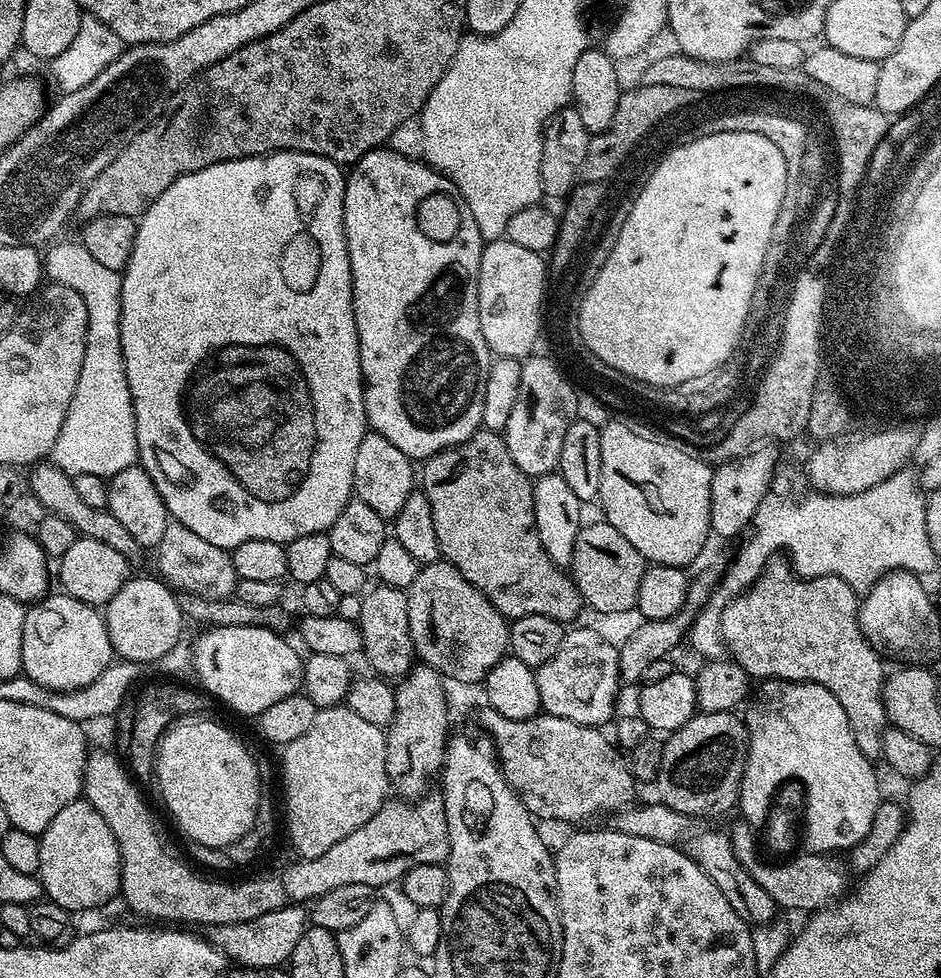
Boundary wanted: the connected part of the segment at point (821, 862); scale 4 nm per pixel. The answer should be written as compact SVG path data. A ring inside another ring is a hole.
M746 822L739 823L730 828L734 854L741 866L752 875L754 882L758 882L758 886L762 886L762 890L766 890L766 894L770 894L770 898L774 898L774 902L781 909L797 908L798 911L804 912L803 914L811 914L845 895L845 869L843 867L840 869L832 861L835 859L824 854L796 854L783 862L763 864L760 861L761 853L758 851L758 841L752 834L752 827Z

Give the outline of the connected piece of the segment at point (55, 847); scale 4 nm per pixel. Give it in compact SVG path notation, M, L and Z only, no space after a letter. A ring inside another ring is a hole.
M86 799L70 802L58 810L54 822L46 826L39 837L40 871L38 879L42 892L52 903L62 906L67 912L79 914L87 908L104 904L112 895L120 892L120 851L106 818L98 814Z

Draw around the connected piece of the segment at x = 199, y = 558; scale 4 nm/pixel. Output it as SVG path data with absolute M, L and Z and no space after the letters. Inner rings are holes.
M168 523L166 534L162 534L162 542L154 550L154 556L160 567L159 577L177 593L211 600L226 600L235 593L238 577L231 555L225 549L206 542L206 538L198 538L198 534L186 526Z

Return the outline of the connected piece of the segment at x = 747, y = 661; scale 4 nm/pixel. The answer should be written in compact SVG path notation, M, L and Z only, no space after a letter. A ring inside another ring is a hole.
M774 554L753 584L729 601L722 610L720 639L727 655L757 681L793 680L803 684L820 684L830 690L830 694L842 702L842 710L846 710L846 718L850 722L858 750L862 750L862 754L869 758L880 756L886 727L880 690L884 685L886 668L880 665L881 653L868 643L860 629L858 594L846 582L842 582L842 578L801 578L783 555Z

